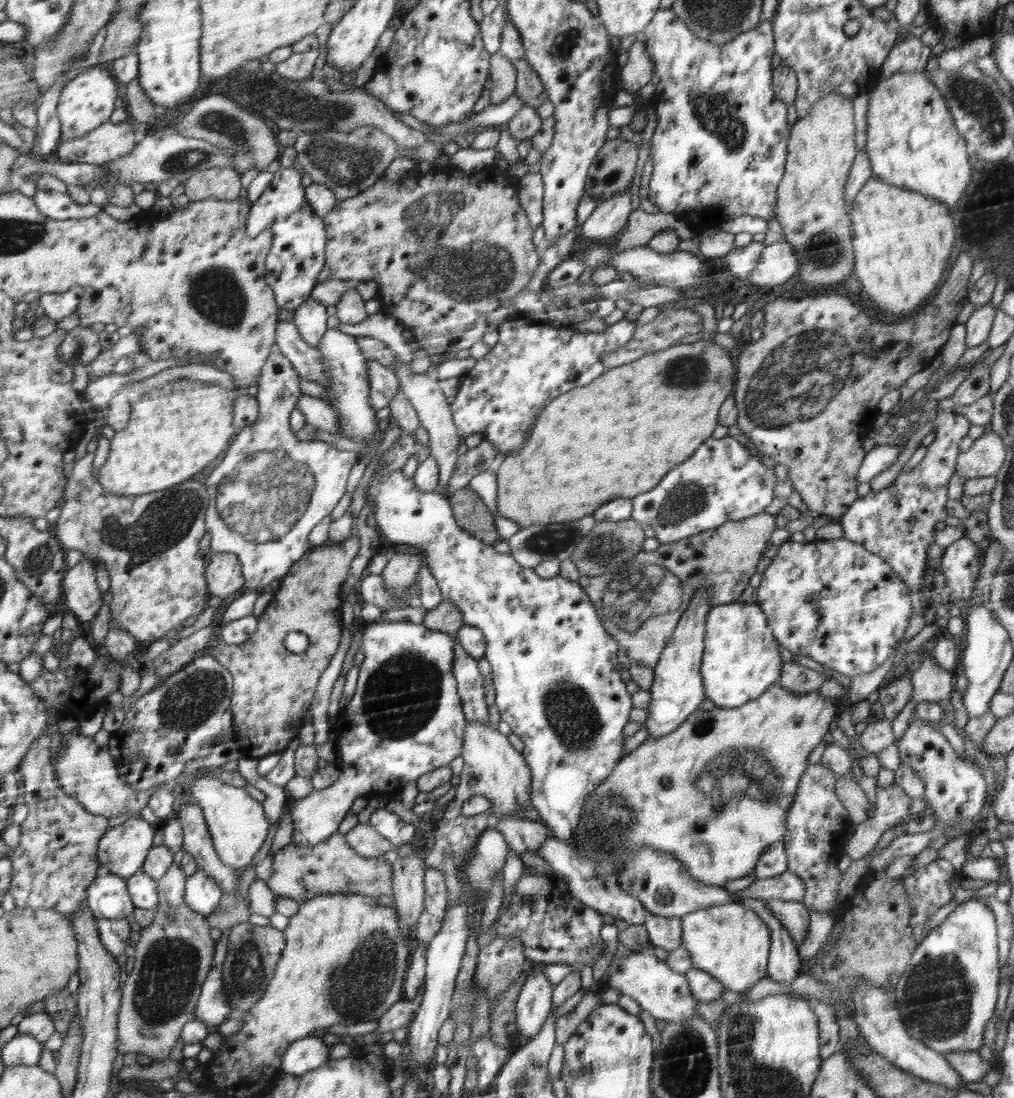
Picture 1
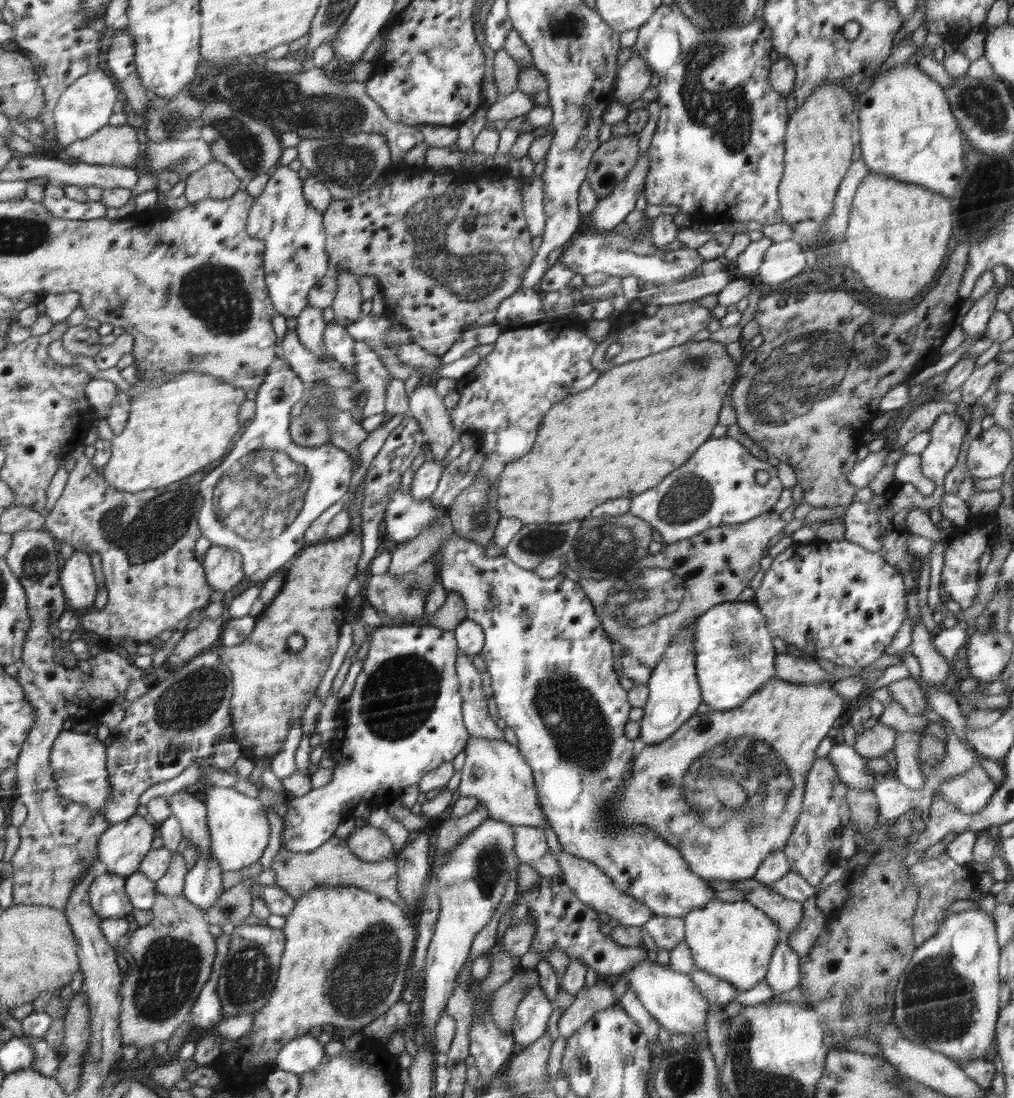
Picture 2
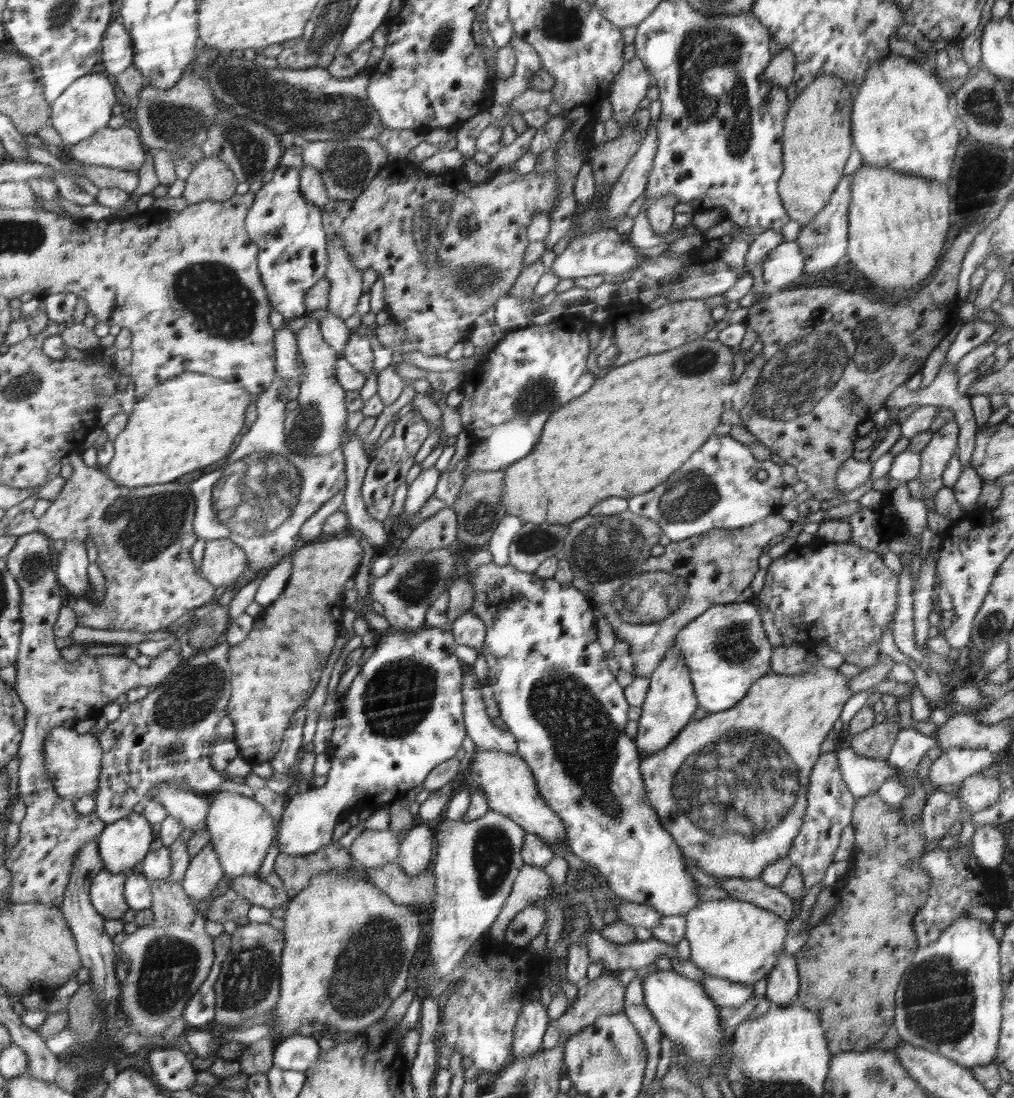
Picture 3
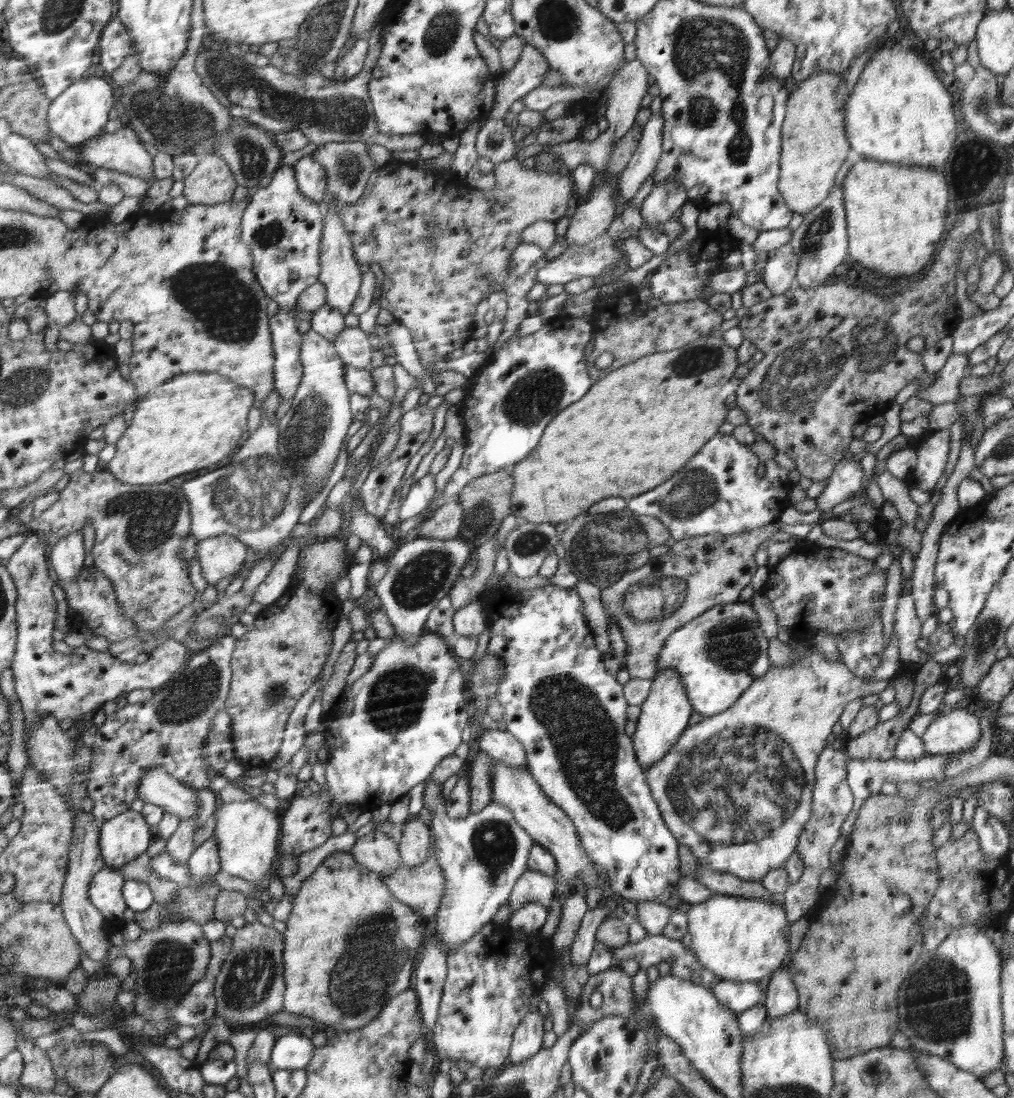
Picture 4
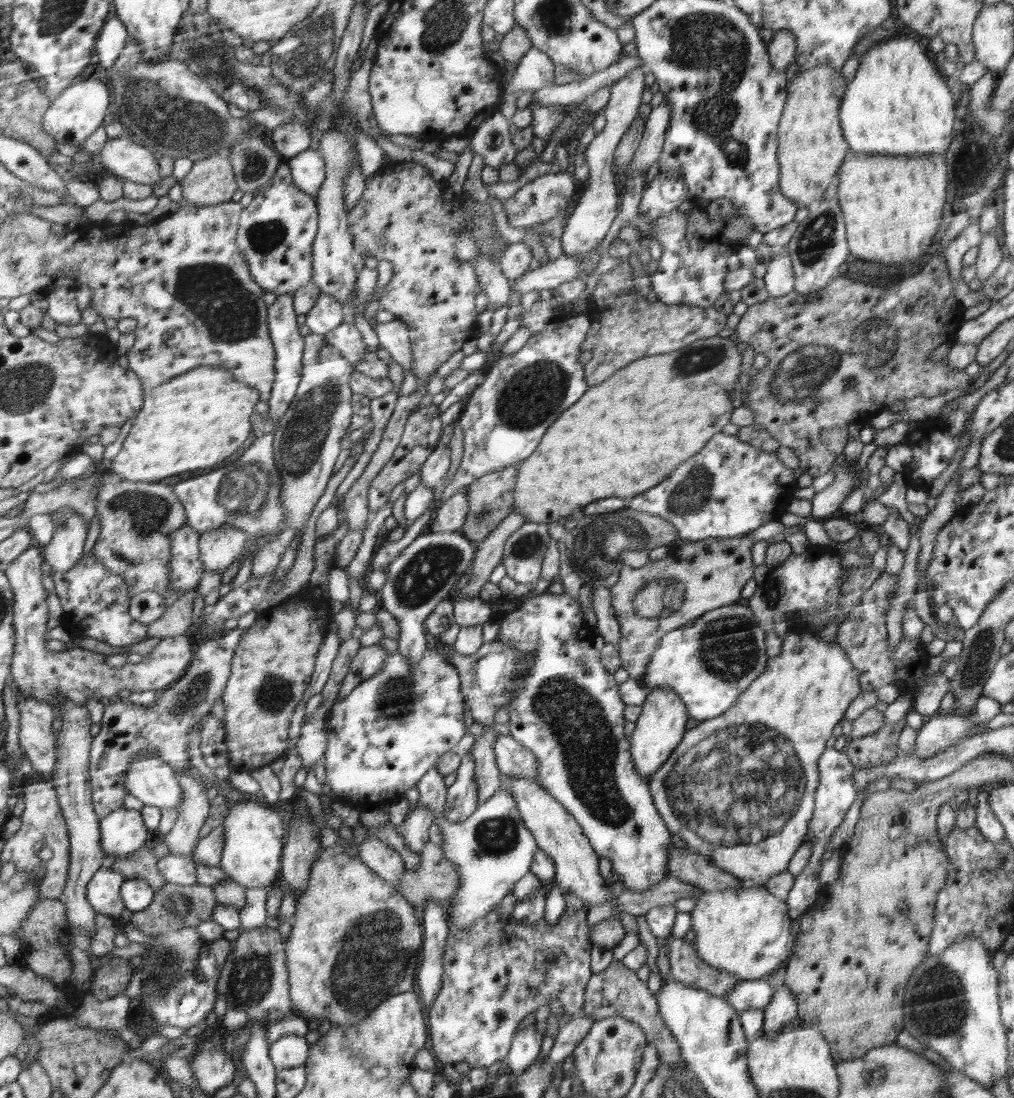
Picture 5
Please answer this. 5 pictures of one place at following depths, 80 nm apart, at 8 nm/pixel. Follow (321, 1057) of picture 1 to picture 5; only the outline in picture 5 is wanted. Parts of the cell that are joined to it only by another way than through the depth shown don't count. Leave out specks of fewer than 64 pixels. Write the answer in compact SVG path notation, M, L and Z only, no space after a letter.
M287 1034L276 1042L269 1044L271 1063L282 1070L285 1068L305 1065L310 1054L311 1045L305 1036Z

